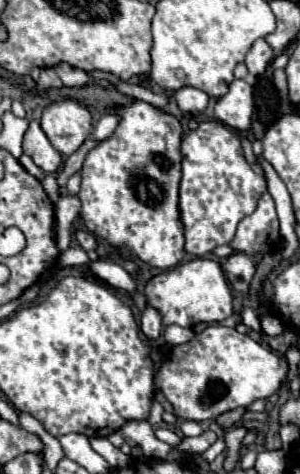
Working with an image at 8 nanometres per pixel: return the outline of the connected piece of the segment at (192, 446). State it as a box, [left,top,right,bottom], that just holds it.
[178,431,218,453]

